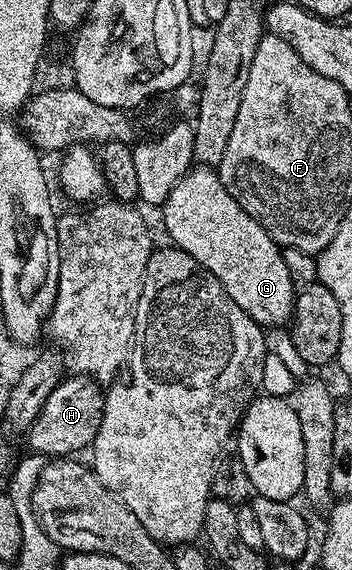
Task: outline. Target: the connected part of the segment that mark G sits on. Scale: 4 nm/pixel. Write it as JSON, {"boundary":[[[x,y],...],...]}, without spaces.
{"boundary":[[[193,166],[187,173],[174,185],[170,190],[169,196],[163,202],[162,211],[164,211],[164,228],[168,231],[168,236],[173,245],[181,248],[186,254],[190,254],[190,258],[194,258],[206,271],[212,272],[214,278],[220,280],[220,284],[226,290],[226,294],[230,294],[230,298],[234,298],[234,302],[238,302],[238,306],[242,306],[242,310],[246,310],[249,318],[256,321],[257,324],[265,329],[271,330],[275,324],[287,325],[294,315],[296,306],[296,294],[298,291],[297,281],[293,280],[290,270],[286,266],[286,258],[284,257],[281,245],[276,243],[276,240],[264,229],[256,219],[242,208],[240,203],[233,198],[230,193],[224,189],[223,183],[220,180],[219,171],[212,166]]]}

